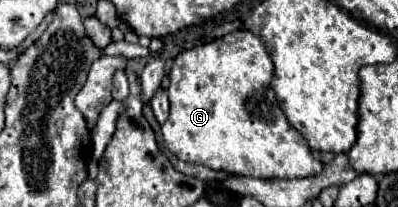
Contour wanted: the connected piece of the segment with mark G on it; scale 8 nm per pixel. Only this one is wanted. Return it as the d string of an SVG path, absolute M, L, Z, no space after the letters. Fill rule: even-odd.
M239 29L183 51L175 57L169 79L171 113L163 123L163 141L177 159L257 179L307 177L323 169L277 105L271 89L273 61L251 31Z

